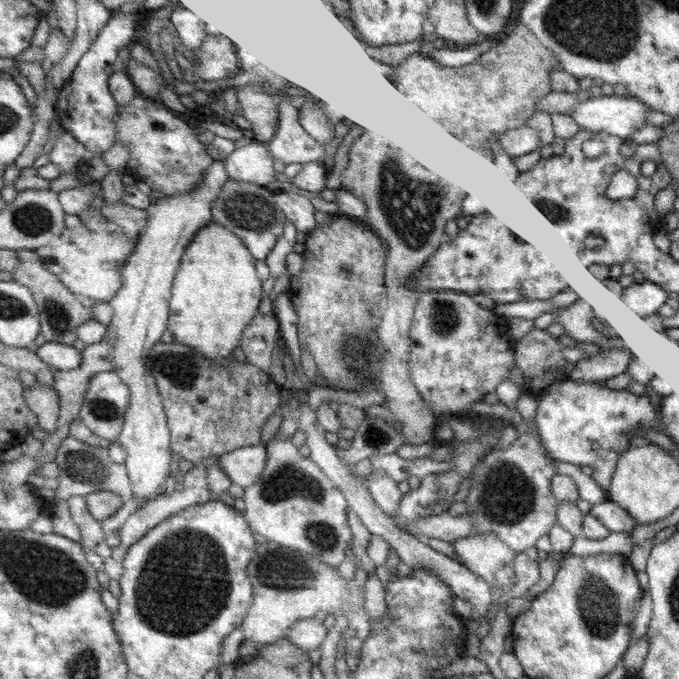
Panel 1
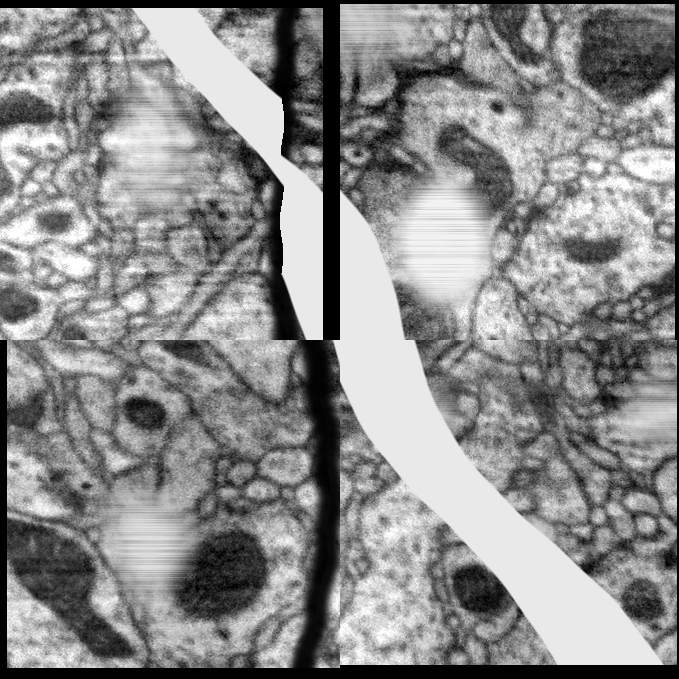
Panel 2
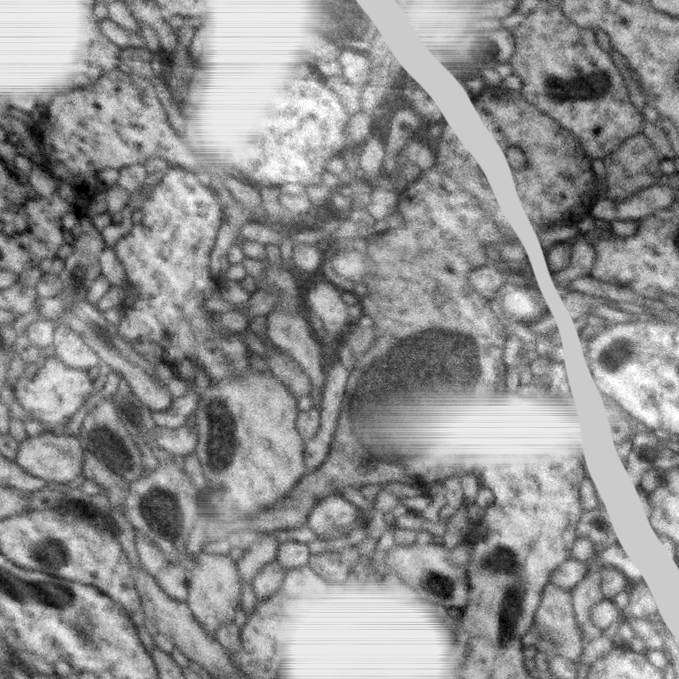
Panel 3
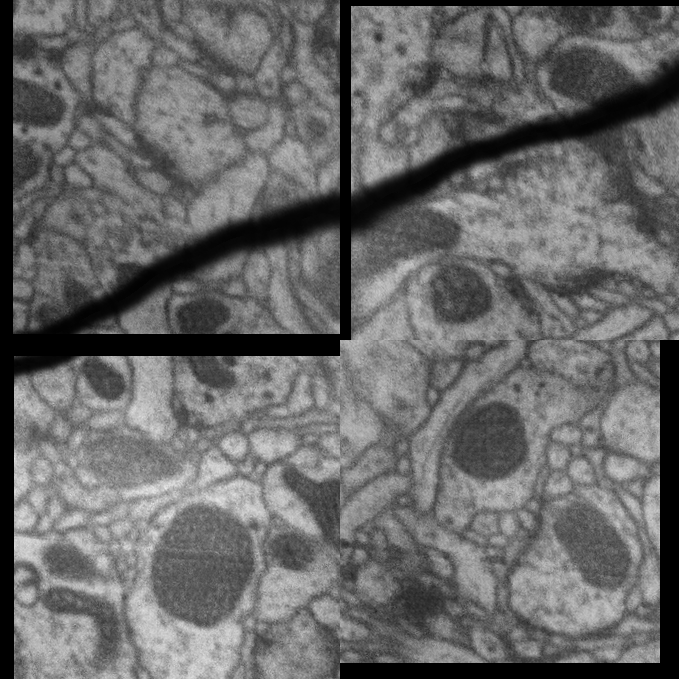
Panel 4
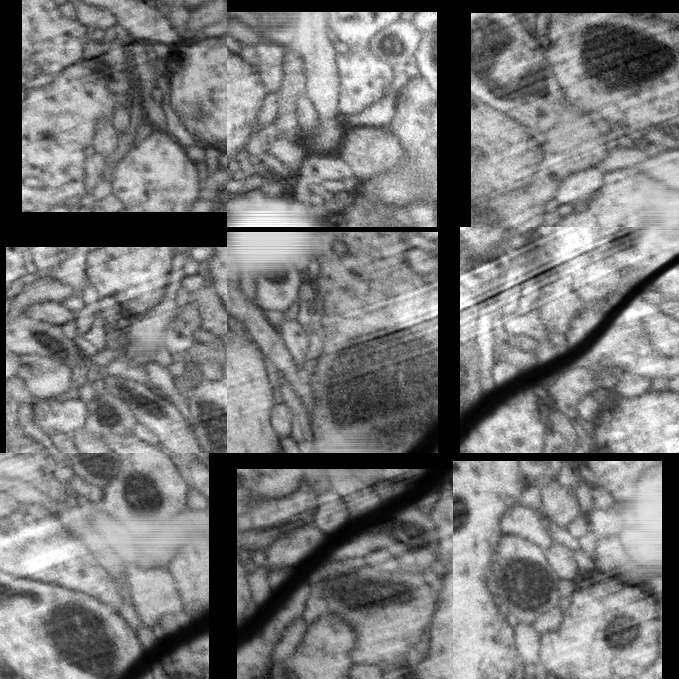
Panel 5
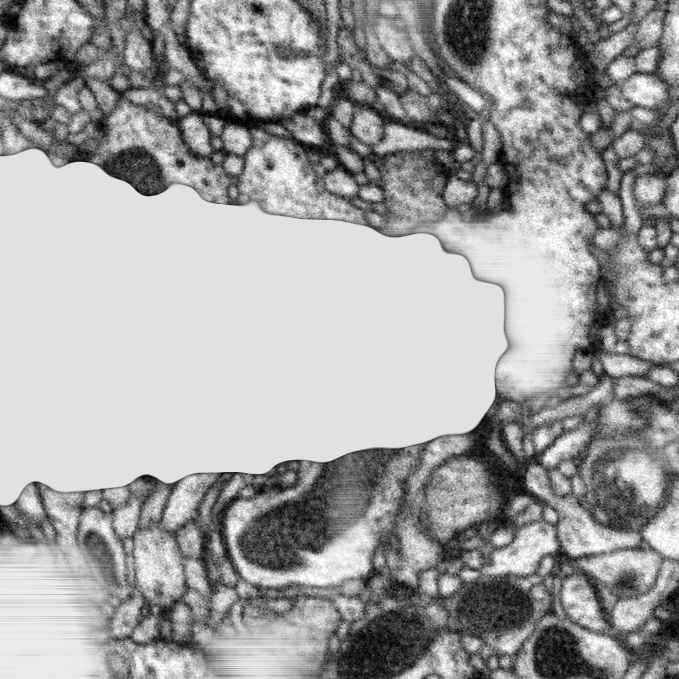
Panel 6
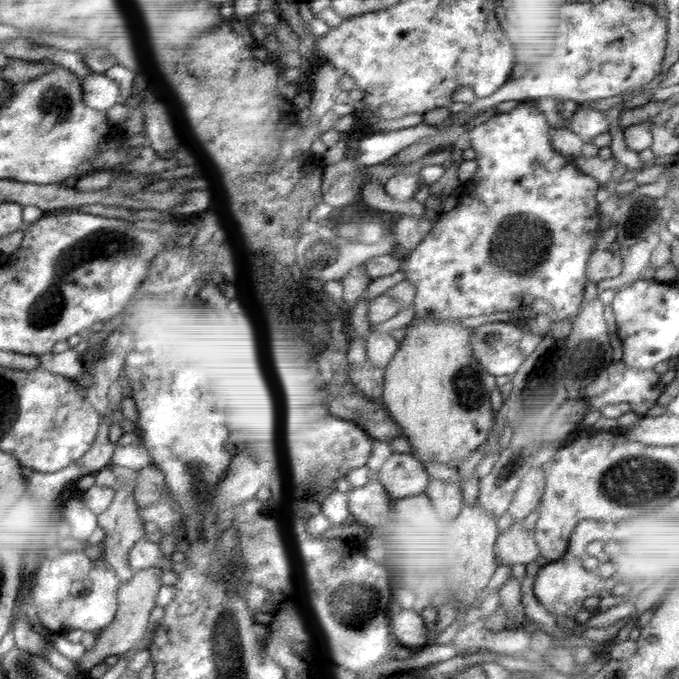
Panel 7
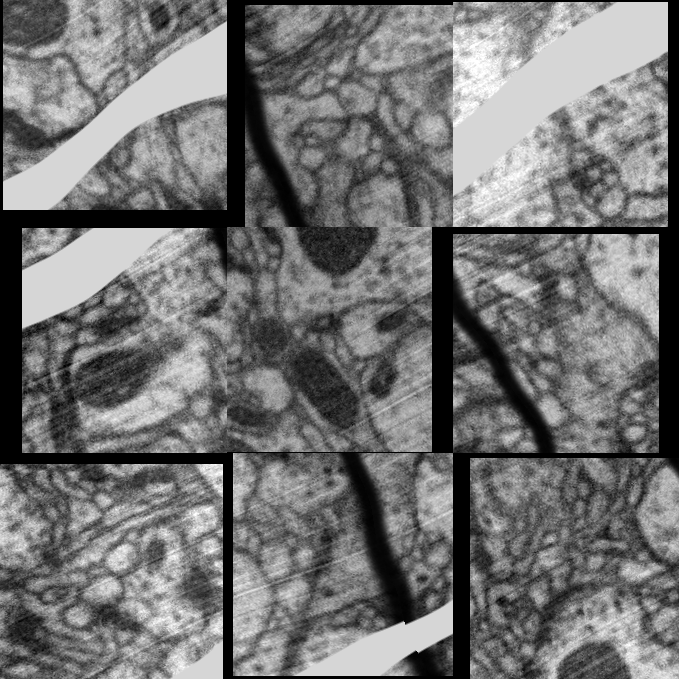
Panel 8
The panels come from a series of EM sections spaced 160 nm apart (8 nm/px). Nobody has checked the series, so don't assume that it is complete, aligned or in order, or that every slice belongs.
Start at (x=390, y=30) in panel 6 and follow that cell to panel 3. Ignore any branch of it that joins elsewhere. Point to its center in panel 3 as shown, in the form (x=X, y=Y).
(x=275, y=124)

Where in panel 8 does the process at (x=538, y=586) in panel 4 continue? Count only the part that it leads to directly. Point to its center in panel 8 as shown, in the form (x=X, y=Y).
(x=382, y=207)

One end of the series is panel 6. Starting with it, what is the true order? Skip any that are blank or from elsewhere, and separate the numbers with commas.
6, 8, 7, 3, 5, 2, 1, 4

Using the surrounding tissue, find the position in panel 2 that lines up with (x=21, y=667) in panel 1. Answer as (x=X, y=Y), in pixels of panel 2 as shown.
(x=23, y=657)

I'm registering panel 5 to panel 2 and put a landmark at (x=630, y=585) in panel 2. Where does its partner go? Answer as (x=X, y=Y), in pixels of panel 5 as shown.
(x=615, y=606)

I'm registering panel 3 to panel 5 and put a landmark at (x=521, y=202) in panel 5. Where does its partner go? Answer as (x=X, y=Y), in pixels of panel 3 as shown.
(x=559, y=215)

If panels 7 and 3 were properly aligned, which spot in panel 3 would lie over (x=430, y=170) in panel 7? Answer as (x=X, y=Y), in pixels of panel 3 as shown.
(x=269, y=250)

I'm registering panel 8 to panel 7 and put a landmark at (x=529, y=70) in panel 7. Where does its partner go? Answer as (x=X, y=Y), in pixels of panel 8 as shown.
(x=605, y=514)

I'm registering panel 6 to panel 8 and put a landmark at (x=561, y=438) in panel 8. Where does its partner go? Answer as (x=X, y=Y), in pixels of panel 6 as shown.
(x=393, y=159)

